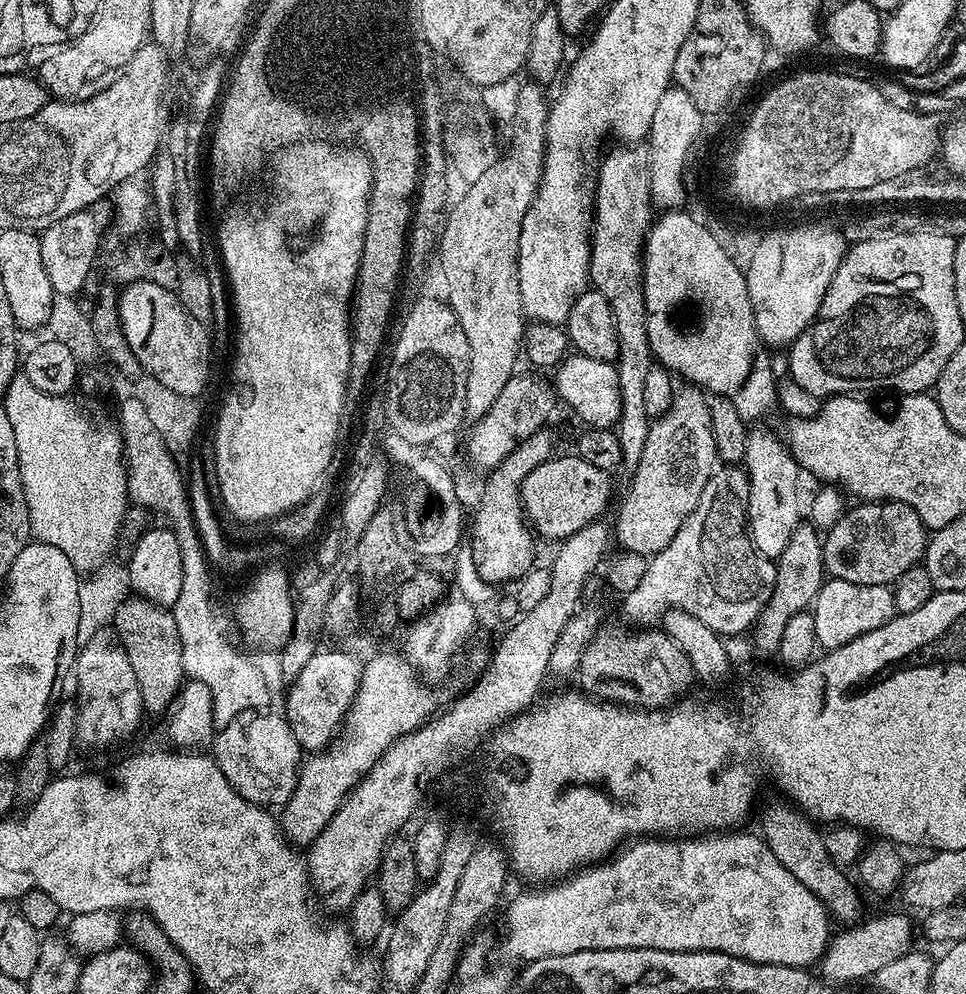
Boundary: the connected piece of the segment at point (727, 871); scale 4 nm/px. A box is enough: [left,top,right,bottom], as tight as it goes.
[504,830,830,968]

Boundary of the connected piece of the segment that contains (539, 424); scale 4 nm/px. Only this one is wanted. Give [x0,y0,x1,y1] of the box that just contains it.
[468,375,558,468]

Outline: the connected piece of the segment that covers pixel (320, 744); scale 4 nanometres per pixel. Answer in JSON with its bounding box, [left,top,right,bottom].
[282,650,361,753]

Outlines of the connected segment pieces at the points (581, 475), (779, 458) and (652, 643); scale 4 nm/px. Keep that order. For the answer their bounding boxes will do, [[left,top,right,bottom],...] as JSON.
[[520,455,612,542],[742,427,802,558],[578,626,694,708]]

